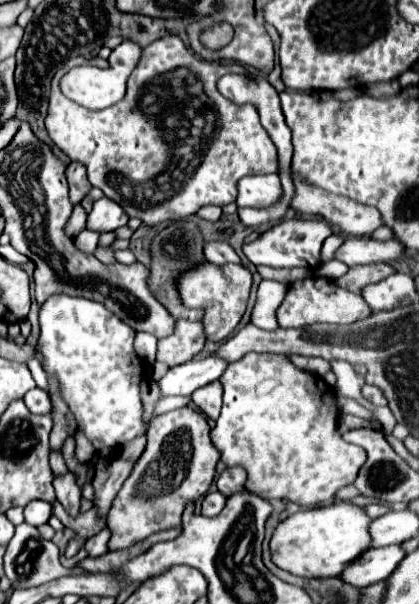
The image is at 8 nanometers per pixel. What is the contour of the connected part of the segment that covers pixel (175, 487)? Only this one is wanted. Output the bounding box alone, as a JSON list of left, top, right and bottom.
[107,406,221,550]

